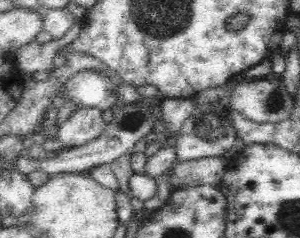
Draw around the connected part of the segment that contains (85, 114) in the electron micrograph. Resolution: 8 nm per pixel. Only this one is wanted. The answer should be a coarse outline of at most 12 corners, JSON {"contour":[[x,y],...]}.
{"contour":[[78,107],[59,125],[66,148],[86,144],[105,128],[99,108]]}

